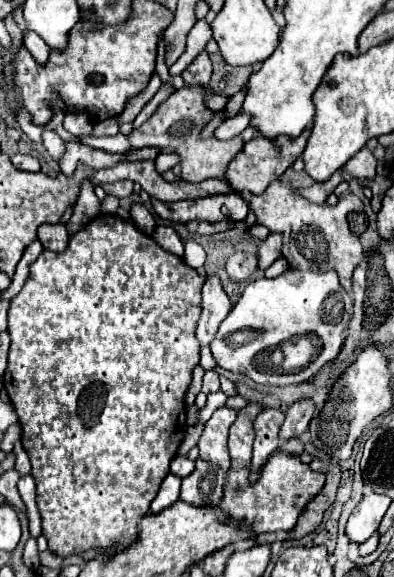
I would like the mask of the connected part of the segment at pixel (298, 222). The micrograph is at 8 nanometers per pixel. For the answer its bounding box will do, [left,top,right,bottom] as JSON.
[250,179,364,291]

